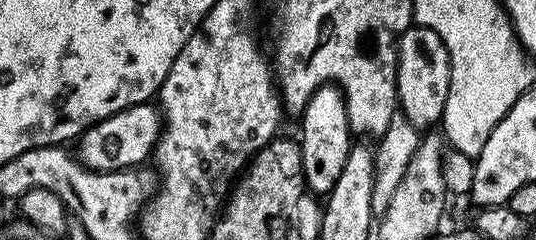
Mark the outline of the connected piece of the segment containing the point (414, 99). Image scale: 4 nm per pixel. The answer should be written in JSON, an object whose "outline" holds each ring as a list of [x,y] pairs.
{"outline":[[[413,24],[400,35],[396,50],[398,64],[395,68],[395,90],[401,112],[420,130],[426,130],[433,124],[438,125],[443,118],[451,83],[451,58],[448,56],[448,49],[437,32]]]}

